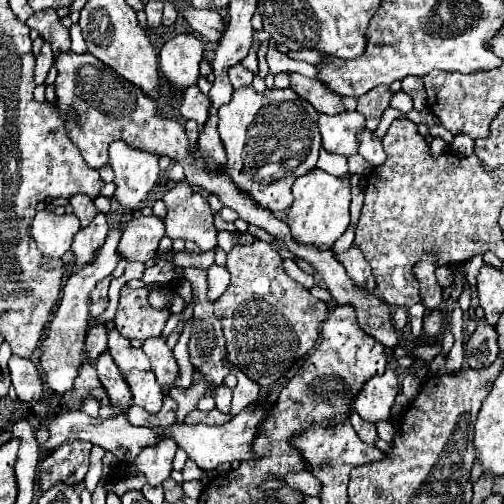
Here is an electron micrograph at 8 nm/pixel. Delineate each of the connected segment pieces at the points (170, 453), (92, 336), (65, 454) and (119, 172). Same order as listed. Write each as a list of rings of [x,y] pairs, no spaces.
[[[161,438],[155,446],[147,446],[139,452],[135,458],[135,466],[139,472],[145,474],[147,482],[151,486],[159,486],[165,478],[169,478],[173,470],[173,456],[175,456],[177,444],[171,438]]]
[[[95,326],[87,332],[85,338],[85,356],[93,364],[105,352],[105,326]]]
[[[65,444],[65,448],[59,448],[57,452],[49,454],[39,468],[39,492],[43,494],[45,490],[53,488],[55,484],[63,482],[67,486],[79,484],[87,470],[89,470],[89,452],[91,444]]]
[[[119,140],[109,146],[109,160],[117,186],[113,198],[123,208],[137,210],[157,182],[159,156],[149,156],[149,152],[133,150]]]

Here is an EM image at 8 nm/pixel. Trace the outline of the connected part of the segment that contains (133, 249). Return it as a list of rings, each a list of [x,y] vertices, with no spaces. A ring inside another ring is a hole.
[[[139,216],[125,224],[117,252],[129,262],[147,262],[155,258],[165,224],[157,216]]]

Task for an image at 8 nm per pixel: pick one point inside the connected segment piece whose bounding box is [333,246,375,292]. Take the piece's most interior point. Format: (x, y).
(356, 266)

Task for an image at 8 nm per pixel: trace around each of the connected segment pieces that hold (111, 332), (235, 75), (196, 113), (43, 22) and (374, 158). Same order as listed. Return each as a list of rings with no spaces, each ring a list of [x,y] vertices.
[[[107,328],[107,336],[109,336],[109,342],[107,342],[109,352],[121,370],[129,370],[129,368],[137,368],[137,366],[149,366],[145,352],[141,352],[141,348],[133,348],[129,344],[129,340],[125,340],[125,336],[121,336],[117,332],[117,328]]]
[[[241,64],[229,68],[229,78],[231,78],[231,84],[233,84],[233,90],[241,88],[241,86],[249,86],[251,80],[253,80],[253,72],[249,72],[247,68],[243,68]]]
[[[189,86],[183,94],[183,100],[181,100],[181,116],[185,120],[195,120],[199,122],[199,126],[203,126],[209,118],[209,98],[205,94],[201,94],[201,90],[197,86]]]
[[[41,10],[35,12],[33,16],[29,16],[27,20],[29,28],[35,28],[45,40],[51,42],[53,52],[65,52],[71,46],[71,38],[69,38],[69,28],[65,28],[57,16],[55,10]]]
[[[363,128],[357,132],[357,142],[359,142],[359,154],[371,164],[371,166],[379,166],[385,162],[385,152],[383,152],[383,144],[381,138],[375,136],[375,132]]]

